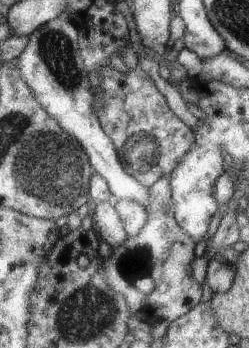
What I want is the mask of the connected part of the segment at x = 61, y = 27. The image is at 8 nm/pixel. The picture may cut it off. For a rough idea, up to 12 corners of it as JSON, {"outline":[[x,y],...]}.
{"outline":[[75,25],[27,36],[16,68],[116,199],[149,207],[91,109]]}

